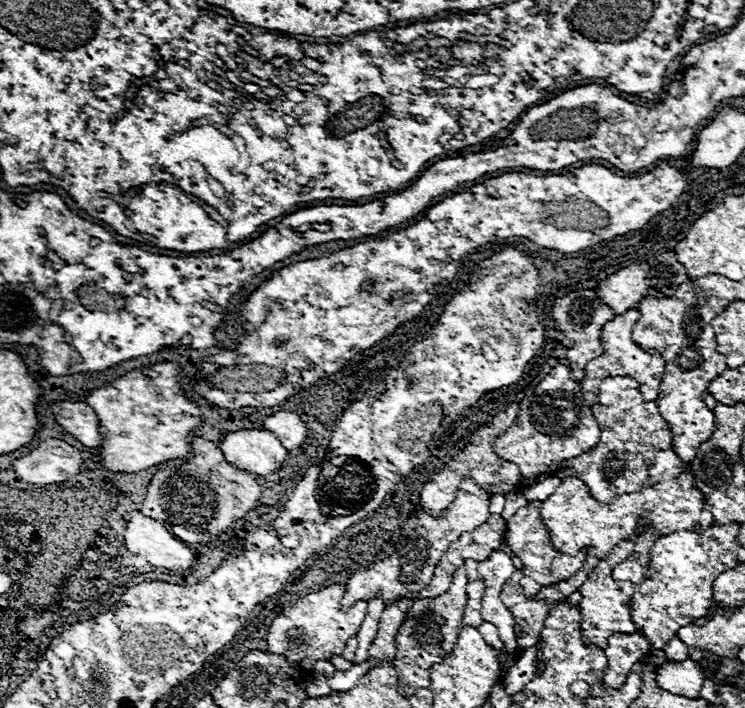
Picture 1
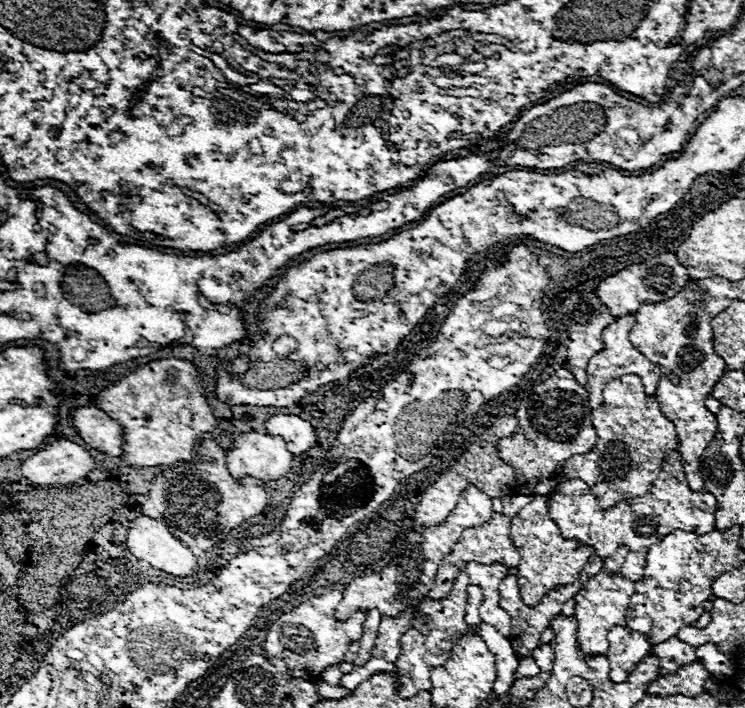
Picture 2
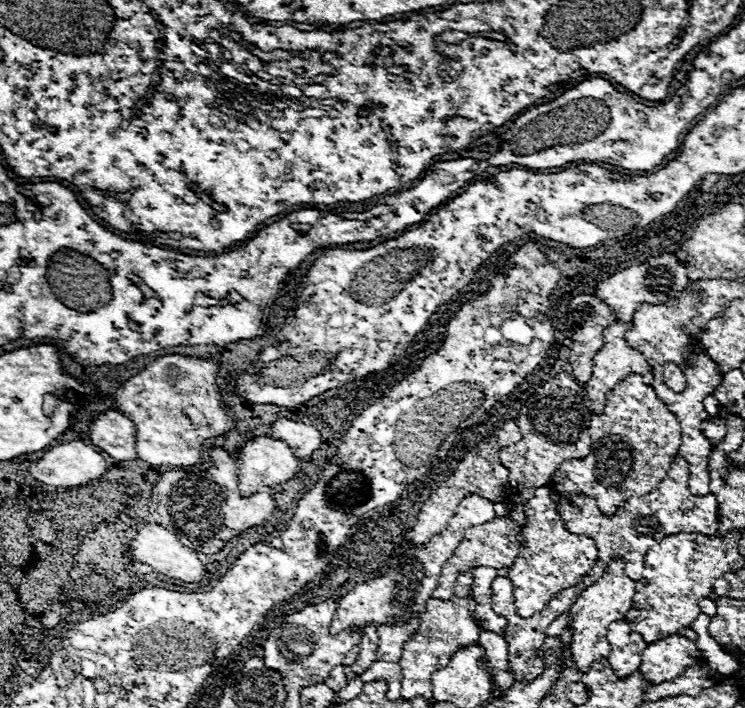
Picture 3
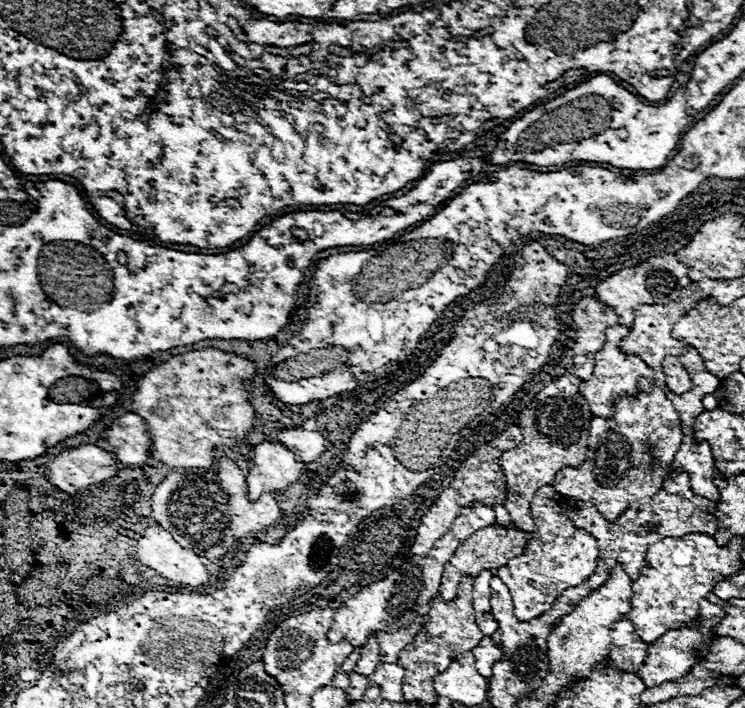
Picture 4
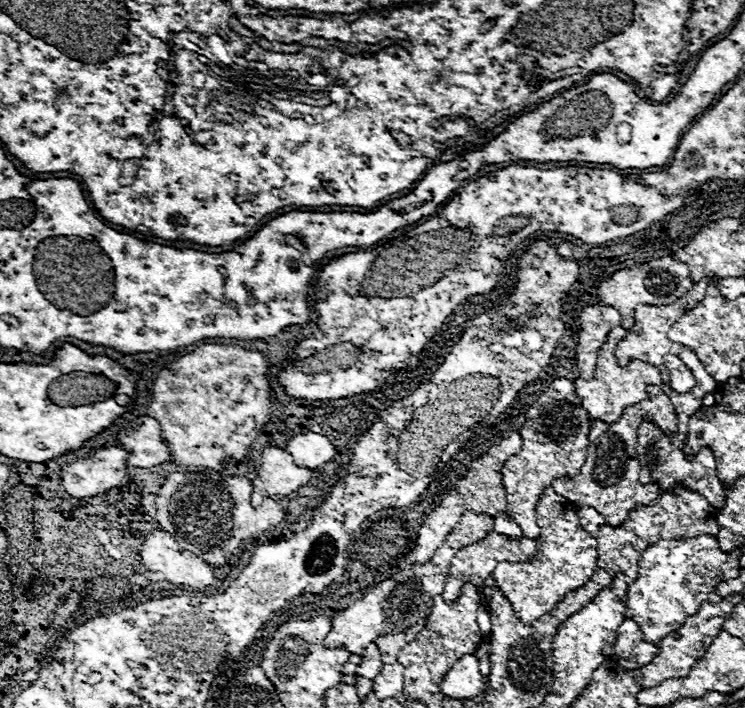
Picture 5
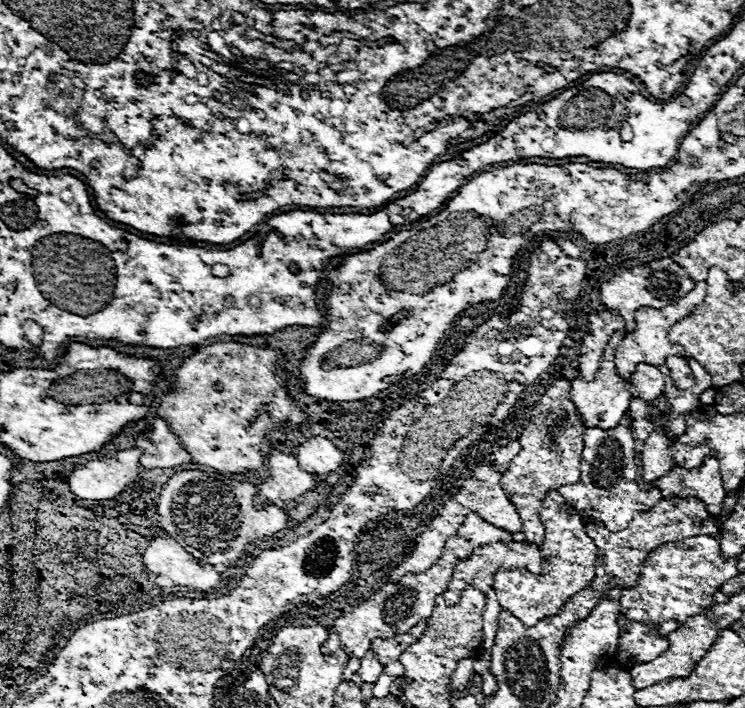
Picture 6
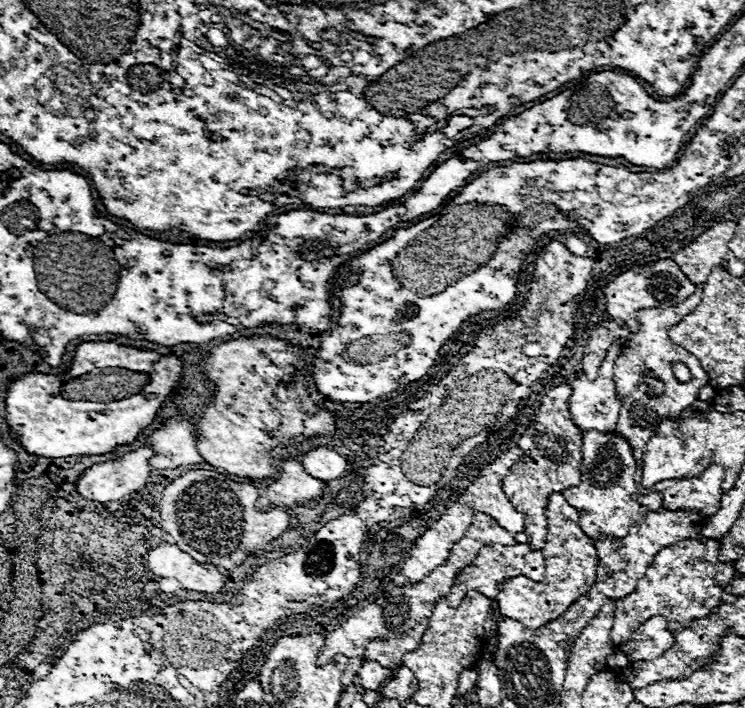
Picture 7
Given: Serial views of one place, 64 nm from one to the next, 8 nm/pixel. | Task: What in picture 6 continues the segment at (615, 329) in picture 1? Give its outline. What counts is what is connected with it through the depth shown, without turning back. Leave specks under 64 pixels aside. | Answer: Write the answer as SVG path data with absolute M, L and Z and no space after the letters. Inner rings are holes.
M624 332L612 334L612 338L608 340L608 346L604 348L604 356L600 360L600 368L596 372L596 378L591 382L585 381L582 377L575 378L571 381L570 400L576 404L576 408L580 410L580 416L584 420L586 428L614 428L622 414L628 410L628 404L632 398L642 398L642 400L654 400L658 398L658 394L664 392L664 374L648 364L640 364L636 366L636 372L630 378L620 378L616 374L616 366L614 366L614 352L616 352L616 344L620 344L620 340L624 338Z

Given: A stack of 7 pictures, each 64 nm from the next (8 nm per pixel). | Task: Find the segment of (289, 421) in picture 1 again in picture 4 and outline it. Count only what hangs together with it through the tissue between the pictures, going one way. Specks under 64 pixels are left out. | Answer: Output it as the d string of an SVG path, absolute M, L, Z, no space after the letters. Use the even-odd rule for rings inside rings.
M284 428L278 432L278 440L294 452L298 462L314 462L326 450L324 436L304 428Z

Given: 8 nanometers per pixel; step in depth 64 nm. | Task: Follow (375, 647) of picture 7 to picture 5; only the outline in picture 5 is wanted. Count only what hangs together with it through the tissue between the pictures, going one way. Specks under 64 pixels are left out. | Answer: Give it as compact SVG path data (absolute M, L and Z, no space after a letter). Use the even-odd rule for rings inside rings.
M420 618L420 620L416 622L416 626L400 632L400 634L384 634L384 636L376 638L376 646L378 646L378 650L380 650L382 662L384 662L384 664L396 662L398 652L400 652L408 642L412 642L422 628L424 628L424 620Z

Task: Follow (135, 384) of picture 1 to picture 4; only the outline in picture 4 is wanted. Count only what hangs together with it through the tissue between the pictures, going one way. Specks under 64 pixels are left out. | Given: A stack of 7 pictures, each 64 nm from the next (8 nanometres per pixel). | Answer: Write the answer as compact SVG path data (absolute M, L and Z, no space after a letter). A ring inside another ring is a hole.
M206 348L164 360L140 376L134 392L130 394L130 410L146 422L146 430L152 440L152 458L178 468L210 468L214 462L214 448L220 444L234 446L240 442L246 436L244 422L252 422L256 416L248 402L248 390L252 388L254 374L256 368L250 360Z

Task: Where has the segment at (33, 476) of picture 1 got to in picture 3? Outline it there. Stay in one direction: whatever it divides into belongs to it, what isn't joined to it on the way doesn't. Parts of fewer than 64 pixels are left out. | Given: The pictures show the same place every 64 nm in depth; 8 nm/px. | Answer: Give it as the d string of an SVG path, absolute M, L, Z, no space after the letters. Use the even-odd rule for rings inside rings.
M62 442L46 450L28 466L28 472L44 484L76 488L98 478L108 468L94 446L84 442Z

